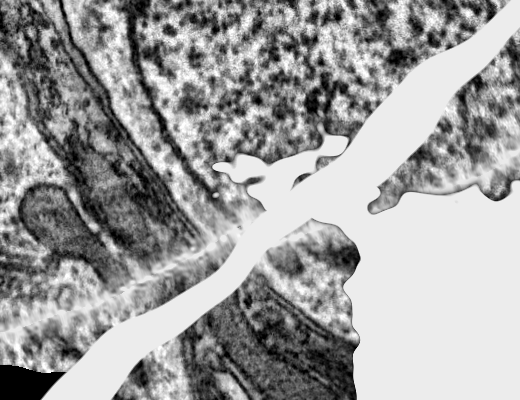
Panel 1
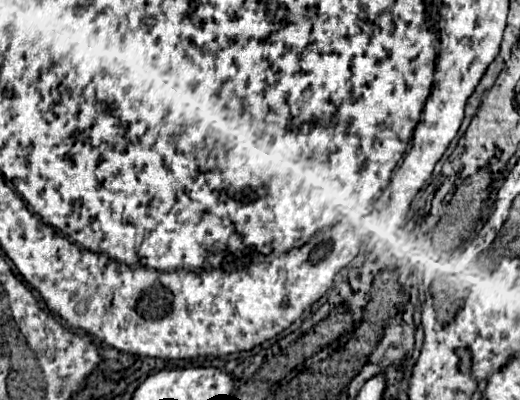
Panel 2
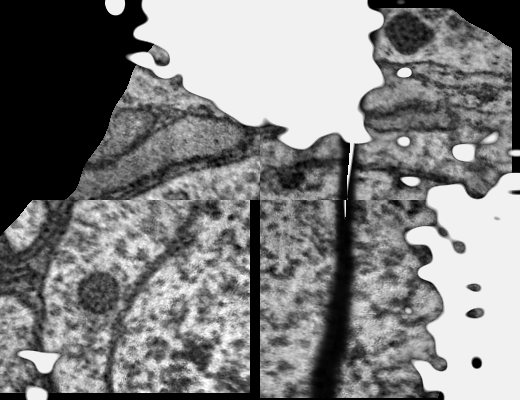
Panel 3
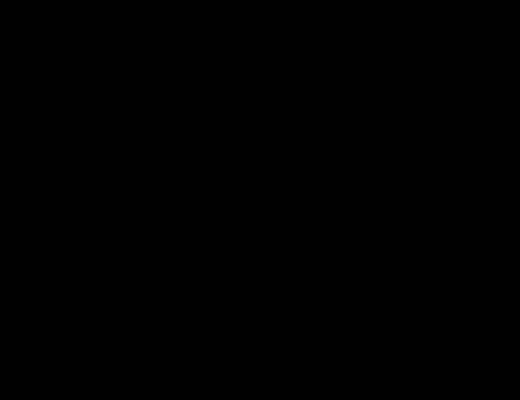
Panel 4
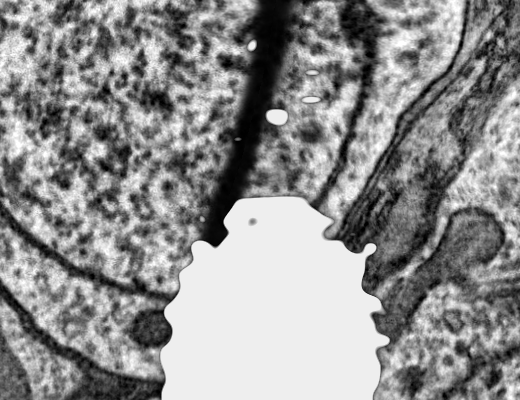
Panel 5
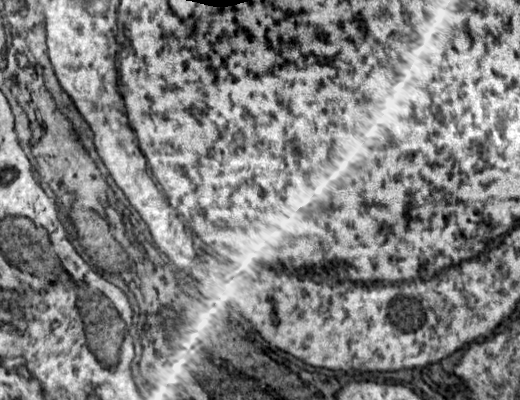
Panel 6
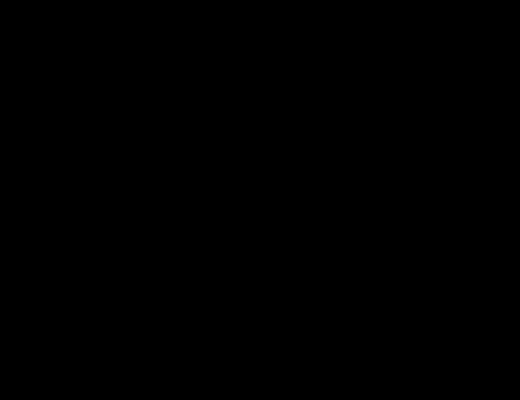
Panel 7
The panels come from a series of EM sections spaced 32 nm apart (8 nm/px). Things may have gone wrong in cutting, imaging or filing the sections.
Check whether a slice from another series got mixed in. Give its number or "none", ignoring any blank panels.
none

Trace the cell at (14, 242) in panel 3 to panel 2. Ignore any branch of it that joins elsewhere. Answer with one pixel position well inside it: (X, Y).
(194, 398)

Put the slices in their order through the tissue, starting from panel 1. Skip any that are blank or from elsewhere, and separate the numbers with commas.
1, 5, 2, 6, 3

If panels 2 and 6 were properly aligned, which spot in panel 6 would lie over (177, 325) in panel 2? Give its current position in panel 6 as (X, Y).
(381, 338)

